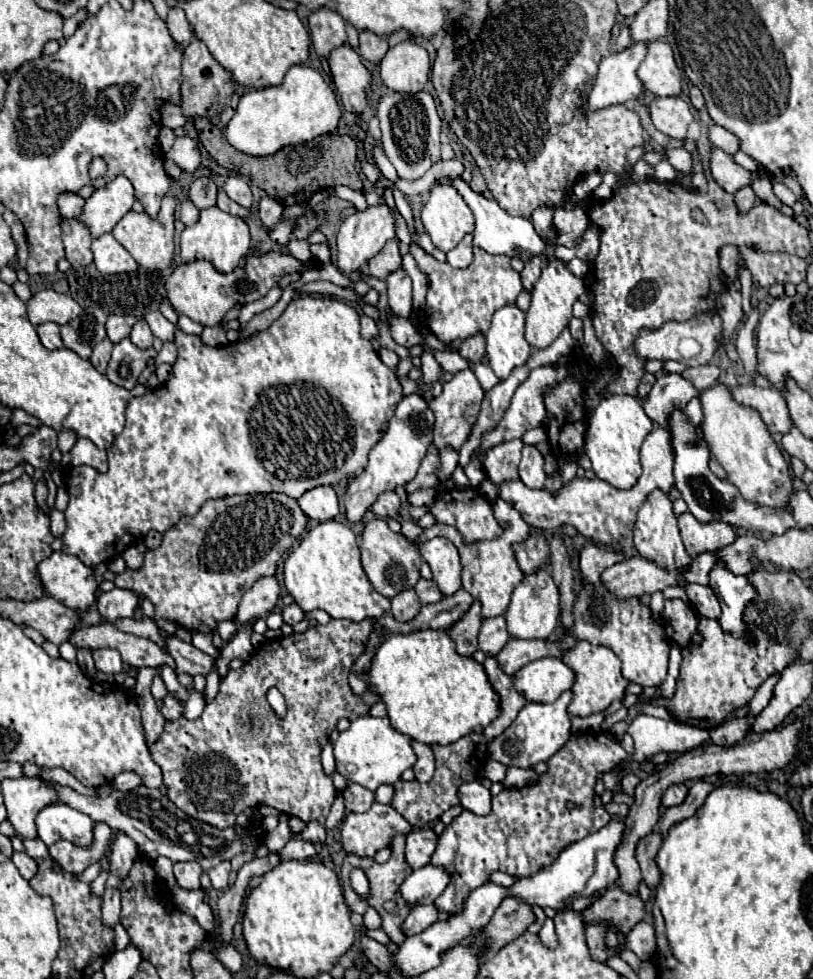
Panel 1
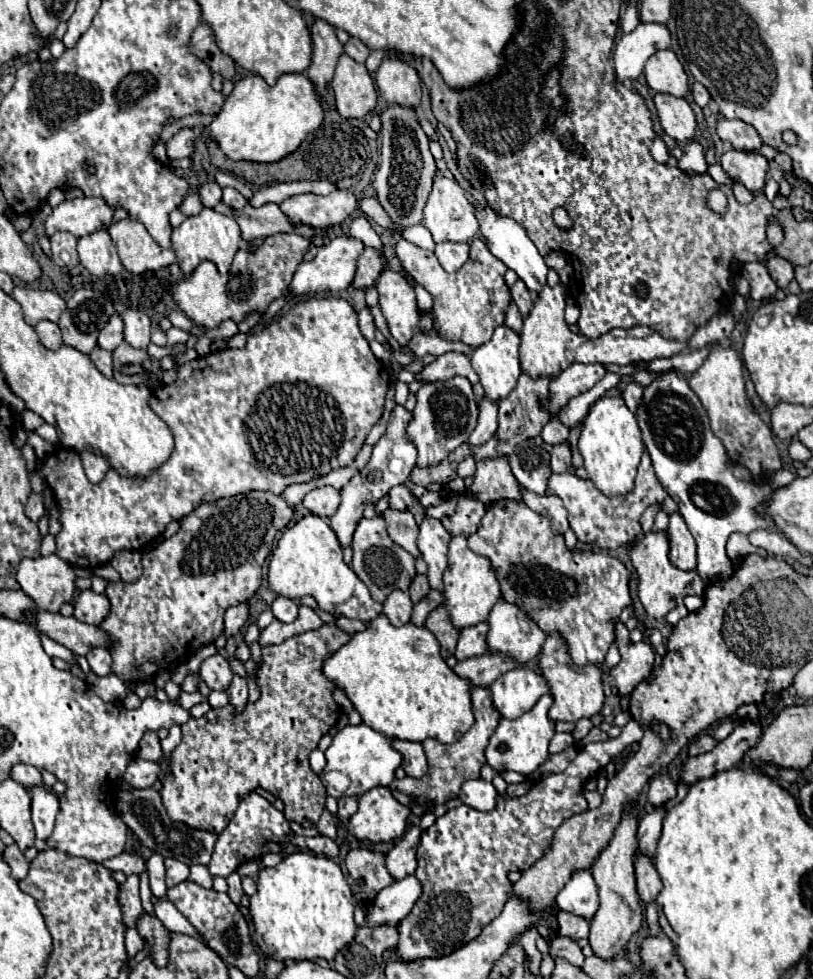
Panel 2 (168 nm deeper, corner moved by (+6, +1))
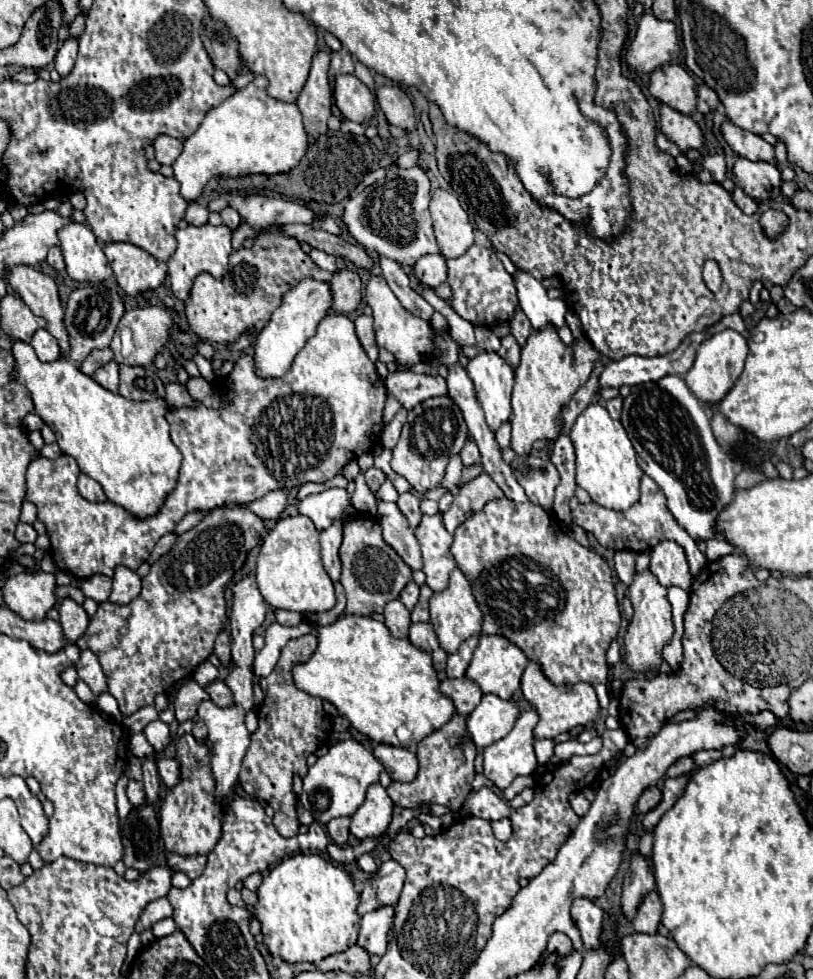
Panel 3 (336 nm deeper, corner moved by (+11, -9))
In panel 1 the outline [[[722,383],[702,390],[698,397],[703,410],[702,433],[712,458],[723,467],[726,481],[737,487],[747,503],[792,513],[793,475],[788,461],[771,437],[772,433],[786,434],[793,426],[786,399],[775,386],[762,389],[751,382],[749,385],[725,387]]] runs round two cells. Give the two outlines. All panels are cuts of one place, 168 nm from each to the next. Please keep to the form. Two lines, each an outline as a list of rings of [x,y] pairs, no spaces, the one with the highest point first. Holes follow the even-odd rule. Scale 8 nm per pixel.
[[[722,383],[702,390],[698,397],[703,410],[702,433],[704,441],[710,447],[712,458],[723,467],[727,475],[726,481],[737,487],[747,503],[792,513],[790,501],[794,495],[793,475],[788,461],[784,459],[759,412],[734,401],[731,397],[731,387],[725,387]]]
[[[733,385],[731,397],[745,407],[754,408],[759,412],[761,420],[771,433],[786,434],[791,430],[793,422],[787,410],[786,399],[775,386],[768,389],[749,385]]]

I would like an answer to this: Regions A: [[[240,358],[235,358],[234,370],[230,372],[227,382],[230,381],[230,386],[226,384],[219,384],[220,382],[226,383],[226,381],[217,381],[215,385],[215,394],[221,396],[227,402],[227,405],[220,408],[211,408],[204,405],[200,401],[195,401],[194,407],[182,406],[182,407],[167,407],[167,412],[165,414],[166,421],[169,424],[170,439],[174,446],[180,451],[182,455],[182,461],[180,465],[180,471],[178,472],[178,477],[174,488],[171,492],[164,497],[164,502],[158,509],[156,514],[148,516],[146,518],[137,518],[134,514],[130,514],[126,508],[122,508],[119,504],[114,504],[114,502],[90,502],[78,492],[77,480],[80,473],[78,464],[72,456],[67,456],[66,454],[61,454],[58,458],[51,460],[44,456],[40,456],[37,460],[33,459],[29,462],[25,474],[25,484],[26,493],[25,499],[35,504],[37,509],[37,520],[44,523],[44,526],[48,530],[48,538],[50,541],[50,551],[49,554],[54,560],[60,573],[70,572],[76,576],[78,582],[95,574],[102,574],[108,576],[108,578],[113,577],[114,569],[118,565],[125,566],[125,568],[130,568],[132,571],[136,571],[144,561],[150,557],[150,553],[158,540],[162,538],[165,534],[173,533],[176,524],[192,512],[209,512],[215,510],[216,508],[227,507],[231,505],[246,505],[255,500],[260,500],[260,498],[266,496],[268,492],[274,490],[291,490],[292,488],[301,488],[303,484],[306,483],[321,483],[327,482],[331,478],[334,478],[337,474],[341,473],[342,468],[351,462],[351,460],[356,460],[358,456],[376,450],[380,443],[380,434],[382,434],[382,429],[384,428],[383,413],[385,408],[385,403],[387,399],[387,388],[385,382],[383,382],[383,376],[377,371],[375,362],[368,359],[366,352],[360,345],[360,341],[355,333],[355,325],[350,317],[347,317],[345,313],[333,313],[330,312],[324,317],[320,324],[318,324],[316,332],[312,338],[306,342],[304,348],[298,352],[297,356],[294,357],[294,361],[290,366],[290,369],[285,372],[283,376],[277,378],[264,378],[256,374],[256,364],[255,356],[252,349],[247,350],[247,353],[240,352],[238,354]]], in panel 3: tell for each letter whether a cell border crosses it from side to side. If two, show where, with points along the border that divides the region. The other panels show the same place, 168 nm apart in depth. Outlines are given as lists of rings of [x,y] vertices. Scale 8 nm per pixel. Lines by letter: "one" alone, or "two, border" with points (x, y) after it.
A: one

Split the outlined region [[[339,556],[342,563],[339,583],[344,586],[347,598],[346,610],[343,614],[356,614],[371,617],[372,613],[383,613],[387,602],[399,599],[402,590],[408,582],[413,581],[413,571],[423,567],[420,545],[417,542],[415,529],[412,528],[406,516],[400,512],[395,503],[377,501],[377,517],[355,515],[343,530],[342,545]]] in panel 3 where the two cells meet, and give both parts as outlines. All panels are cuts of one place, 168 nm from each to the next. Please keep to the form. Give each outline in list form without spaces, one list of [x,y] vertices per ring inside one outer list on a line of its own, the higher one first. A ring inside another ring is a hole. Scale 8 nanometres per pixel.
[[[377,501],[377,520],[383,532],[383,540],[397,552],[412,571],[423,567],[420,545],[415,529],[395,503]]]
[[[355,515],[346,521],[339,556],[342,563],[339,583],[344,586],[347,598],[343,614],[371,617],[372,613],[383,613],[386,603],[399,599],[404,587],[413,581],[413,571],[384,542],[380,523],[375,517]]]

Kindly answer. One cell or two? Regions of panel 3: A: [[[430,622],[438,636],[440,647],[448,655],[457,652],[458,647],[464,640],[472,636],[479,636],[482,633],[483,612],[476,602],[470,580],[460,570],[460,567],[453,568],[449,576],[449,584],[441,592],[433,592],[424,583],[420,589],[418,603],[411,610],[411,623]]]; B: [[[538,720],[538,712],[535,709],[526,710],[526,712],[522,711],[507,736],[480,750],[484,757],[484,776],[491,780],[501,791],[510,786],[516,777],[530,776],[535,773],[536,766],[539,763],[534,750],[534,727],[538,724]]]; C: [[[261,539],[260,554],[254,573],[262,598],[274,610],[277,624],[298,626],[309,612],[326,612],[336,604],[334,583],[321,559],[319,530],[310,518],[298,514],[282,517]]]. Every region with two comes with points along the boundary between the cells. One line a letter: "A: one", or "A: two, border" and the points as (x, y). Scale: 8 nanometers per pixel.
A: two, border (433, 592), (428, 601), (429, 621)
B: one
C: two, border (274, 610), (282, 608), (300, 611), (304, 615)

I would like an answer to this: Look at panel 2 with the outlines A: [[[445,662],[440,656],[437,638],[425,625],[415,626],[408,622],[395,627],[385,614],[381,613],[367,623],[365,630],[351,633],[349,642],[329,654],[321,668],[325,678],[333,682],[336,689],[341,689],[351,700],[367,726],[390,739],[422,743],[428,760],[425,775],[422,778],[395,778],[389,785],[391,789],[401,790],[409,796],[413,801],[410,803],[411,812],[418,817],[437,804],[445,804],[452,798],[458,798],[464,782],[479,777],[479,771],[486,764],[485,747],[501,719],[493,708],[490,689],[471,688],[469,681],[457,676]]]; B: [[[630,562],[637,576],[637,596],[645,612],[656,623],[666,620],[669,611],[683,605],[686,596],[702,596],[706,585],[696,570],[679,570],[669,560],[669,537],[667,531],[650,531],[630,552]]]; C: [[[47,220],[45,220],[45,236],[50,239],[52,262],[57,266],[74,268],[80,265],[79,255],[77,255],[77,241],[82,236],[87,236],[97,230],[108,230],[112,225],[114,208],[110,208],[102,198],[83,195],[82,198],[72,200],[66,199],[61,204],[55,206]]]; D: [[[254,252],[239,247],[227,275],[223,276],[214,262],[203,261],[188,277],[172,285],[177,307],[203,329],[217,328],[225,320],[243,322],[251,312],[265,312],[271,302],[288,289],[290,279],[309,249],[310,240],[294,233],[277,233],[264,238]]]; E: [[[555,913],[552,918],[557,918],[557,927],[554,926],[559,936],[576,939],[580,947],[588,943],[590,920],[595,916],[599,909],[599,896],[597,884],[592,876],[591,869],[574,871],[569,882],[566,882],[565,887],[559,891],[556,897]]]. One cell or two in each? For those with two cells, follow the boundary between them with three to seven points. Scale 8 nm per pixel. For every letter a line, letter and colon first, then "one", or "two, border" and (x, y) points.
A: two, border (472, 688), (473, 722), (469, 727), (455, 741), (445, 743), (426, 737), (421, 742)
B: one
C: two, border (78, 238), (68, 231), (61, 230), (57, 231), (50, 239)
D: one
E: two, border (557, 909), (575, 913), (589, 921)

